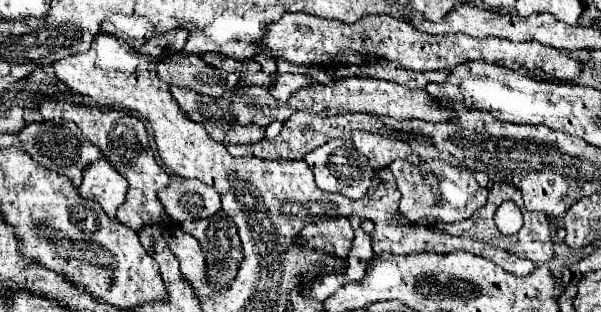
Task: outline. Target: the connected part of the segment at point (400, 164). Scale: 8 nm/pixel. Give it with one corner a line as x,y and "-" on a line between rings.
394,160
390,168
396,178
398,190
402,192
400,212
410,222
418,222
418,220
460,222
470,218
478,208
486,204
488,190
474,180
472,172
464,168
456,168
450,162
426,160
426,162
420,162
418,166
412,166
406,160

